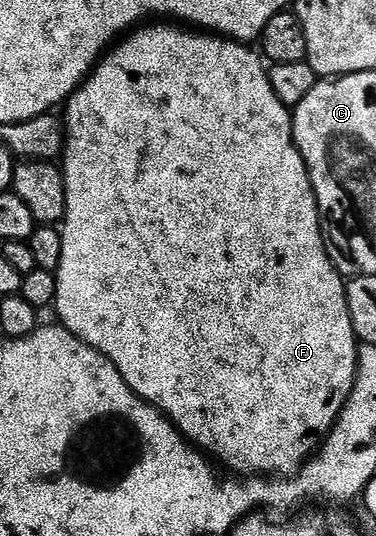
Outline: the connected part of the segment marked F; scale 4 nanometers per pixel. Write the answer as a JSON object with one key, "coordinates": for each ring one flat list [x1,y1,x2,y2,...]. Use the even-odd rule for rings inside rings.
{"coordinates":[[165,25,169,27,151,27,147,31,147,40,143,41,138,33,129,33,116,44,115,49,110,49,101,56,100,63,94,67,93,72,86,77,85,82,69,96,64,104,63,126,65,128,65,145,63,158,60,160,61,176,65,182,65,217,59,224,61,240,63,241,63,253,59,257,59,265,55,272,57,277,57,301,55,312,59,318,60,326,65,327,79,341,91,345,103,357,107,357,119,369,123,381,137,396,153,407,157,408,162,415,168,417,173,426,192,443,198,451,212,457,222,468,230,467,238,471,241,477,288,477,294,476,301,470,314,452,320,448,325,437,333,427,333,423,340,417,344,409,348,395,355,383,357,373,357,355,359,340,353,332,351,325,351,313,347,309,347,286,346,280,337,272,337,267,331,261,331,257,325,248,325,242,321,236,321,218,317,208,317,198,311,185,311,177,299,149,293,143,293,116,290,108,275,97,275,89,271,89,271,81,266,64,262,56,252,46,238,43,235,39,206,33,200,29,186,29,181,25],[119,54,129,55,129,73,121,76,114,82,119,73]]}

